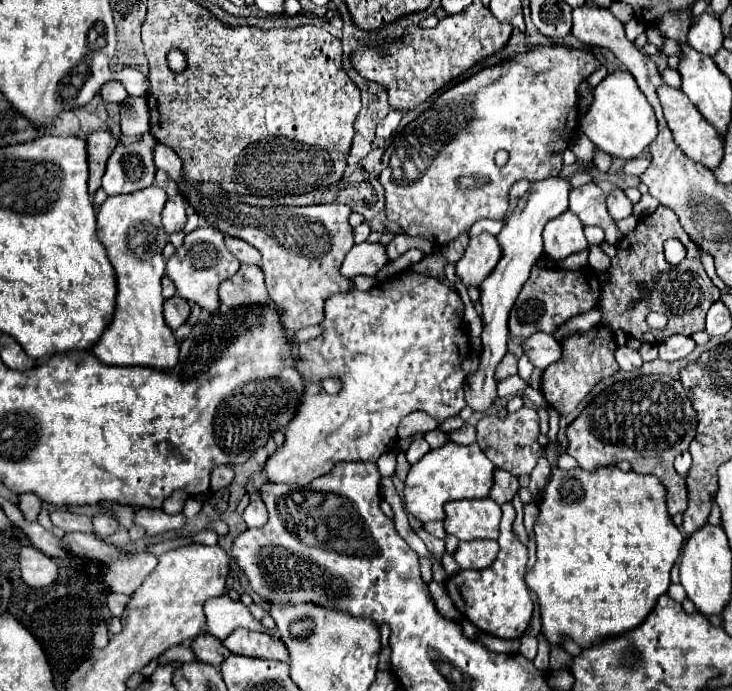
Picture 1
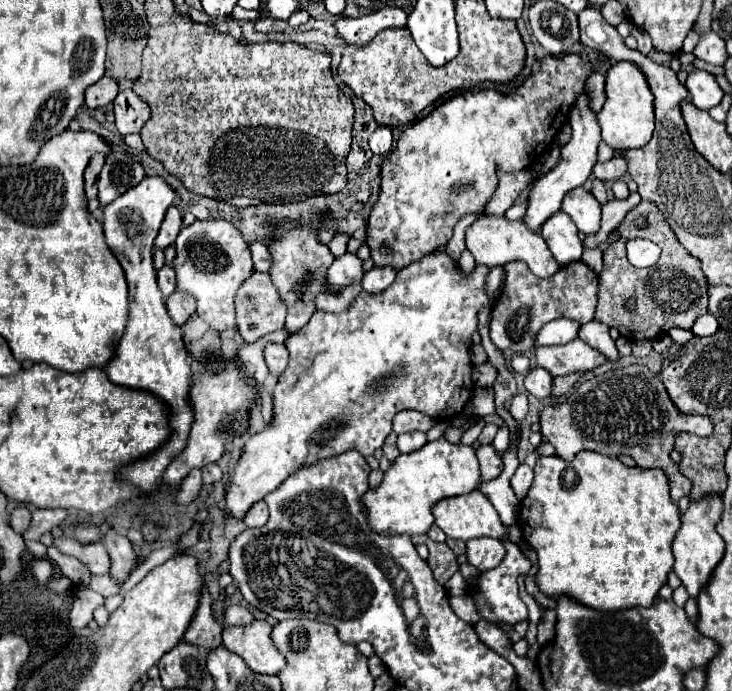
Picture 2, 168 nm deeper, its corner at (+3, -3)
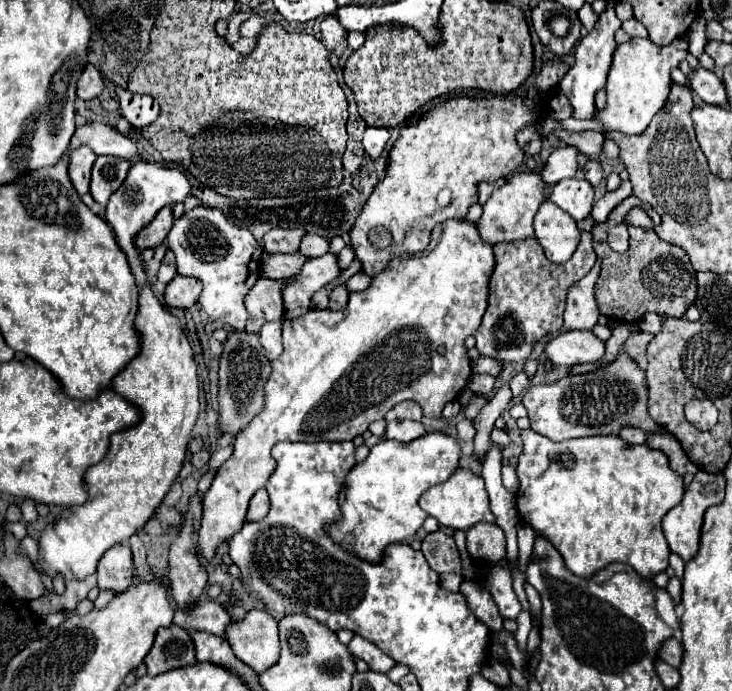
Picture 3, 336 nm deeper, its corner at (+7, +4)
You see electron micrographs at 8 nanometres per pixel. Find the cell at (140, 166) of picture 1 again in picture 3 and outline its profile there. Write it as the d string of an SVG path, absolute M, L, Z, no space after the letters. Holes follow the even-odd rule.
M97 157L91 175L91 195L99 205L107 205L111 193L121 187L131 163L117 157Z

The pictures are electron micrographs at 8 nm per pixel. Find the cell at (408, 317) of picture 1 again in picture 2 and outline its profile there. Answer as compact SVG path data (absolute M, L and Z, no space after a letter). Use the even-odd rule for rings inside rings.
M439 252L439 254L427 254L425 258L421 258L419 262L413 262L409 264L407 268L403 268L395 282L385 288L383 292L361 292L357 296L357 300L343 312L339 314L331 314L331 312L323 312L323 310L317 310L309 324L305 328L301 328L301 332L289 336L285 340L285 346L289 348L289 366L287 370L279 376L279 382L275 386L275 392L273 392L273 412L275 412L275 418L273 422L259 434L253 434L247 442L245 442L245 450L243 450L243 456L239 460L239 464L235 466L235 472L231 476L231 482L227 486L227 496L225 496L225 502L227 502L227 508L225 512L229 516L235 516L235 518L243 518L245 512L249 510L249 506L253 506L255 502L263 500L269 492L277 490L289 476L293 476L295 472L299 472L303 466L313 466L317 464L319 460L323 458L331 458L331 456L339 456L343 452L349 452L349 450L359 450L365 458L367 456L373 456L375 450L383 448L389 432L391 432L391 420L397 412L401 410L407 410L407 408L413 408L413 410L419 410L435 420L447 420L451 416L457 416L463 412L465 404L469 402L471 398L471 386L473 386L473 380L471 380L471 370L473 370L473 364L471 364L471 358L469 358L469 348L471 348L471 334L477 330L477 312L483 308L483 306L489 306L489 300L485 296L485 290L483 290L483 284L485 284L485 276L487 276L489 268L481 268L481 266L475 266L475 274L469 278L465 274L461 274L453 260L445 254L445 252Z

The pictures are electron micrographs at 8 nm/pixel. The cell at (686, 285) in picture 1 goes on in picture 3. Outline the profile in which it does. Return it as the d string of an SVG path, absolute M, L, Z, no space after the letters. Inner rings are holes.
M631 195L609 213L605 223L595 223L591 229L595 255L601 259L601 271L599 271L597 285L595 285L595 297L597 297L599 311L607 317L619 319L621 323L639 321L649 311L653 311L657 315L683 317L687 307L695 301L697 279L695 279L695 269L681 247L661 241L653 229L641 229L641 227L633 227L633 225L627 227L629 235L631 235L631 239L629 239L631 245L629 245L627 253L623 253L623 255L615 253L607 245L607 231L615 225L625 223L625 215L633 207L647 209L651 221L655 225L659 225L659 215L655 213L655 209L649 203L643 203L641 199Z

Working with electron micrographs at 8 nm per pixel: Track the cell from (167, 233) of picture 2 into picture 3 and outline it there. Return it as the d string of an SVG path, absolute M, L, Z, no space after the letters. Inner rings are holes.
M167 205L165 209L161 209L161 213L157 213L157 217L153 217L151 223L147 223L135 235L135 245L139 249L147 249L147 247L153 249L165 241L171 227L173 227L173 213L171 213L171 207Z

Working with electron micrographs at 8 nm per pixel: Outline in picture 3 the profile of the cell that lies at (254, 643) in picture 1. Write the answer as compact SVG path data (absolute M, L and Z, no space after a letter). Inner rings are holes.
M249 611L241 621L227 627L233 653L255 673L263 673L279 661L277 619L267 611Z

